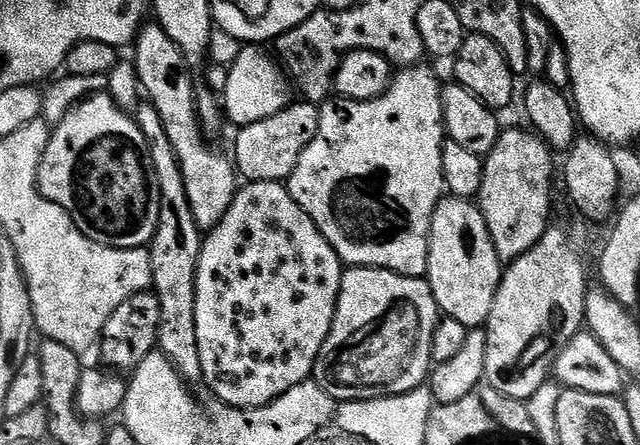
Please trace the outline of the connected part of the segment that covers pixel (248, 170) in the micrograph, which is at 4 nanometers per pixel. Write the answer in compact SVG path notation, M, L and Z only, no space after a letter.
M292 102L280 114L272 114L272 118L264 118L260 122L243 124L237 129L238 137L234 140L232 163L237 175L243 181L277 180L289 181L292 170L296 170L296 162L300 162L300 154L316 138L318 133L319 105L309 102Z

